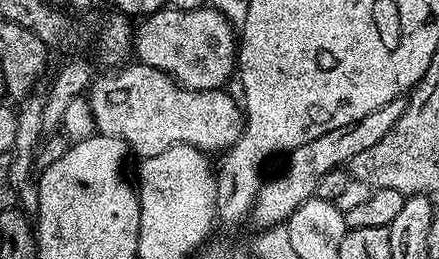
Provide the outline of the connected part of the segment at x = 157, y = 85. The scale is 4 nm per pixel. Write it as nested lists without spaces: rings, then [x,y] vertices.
[[[135,61],[132,67],[123,65],[118,68],[116,75],[103,75],[94,80],[89,87],[89,98],[93,109],[95,130],[100,135],[117,137],[127,144],[132,152],[139,157],[148,159],[157,153],[165,153],[178,143],[193,145],[199,151],[208,153],[222,153],[232,147],[241,137],[245,112],[226,90],[218,91],[190,91],[187,87],[180,87],[175,80],[169,78],[161,69],[153,69],[149,65]]]

